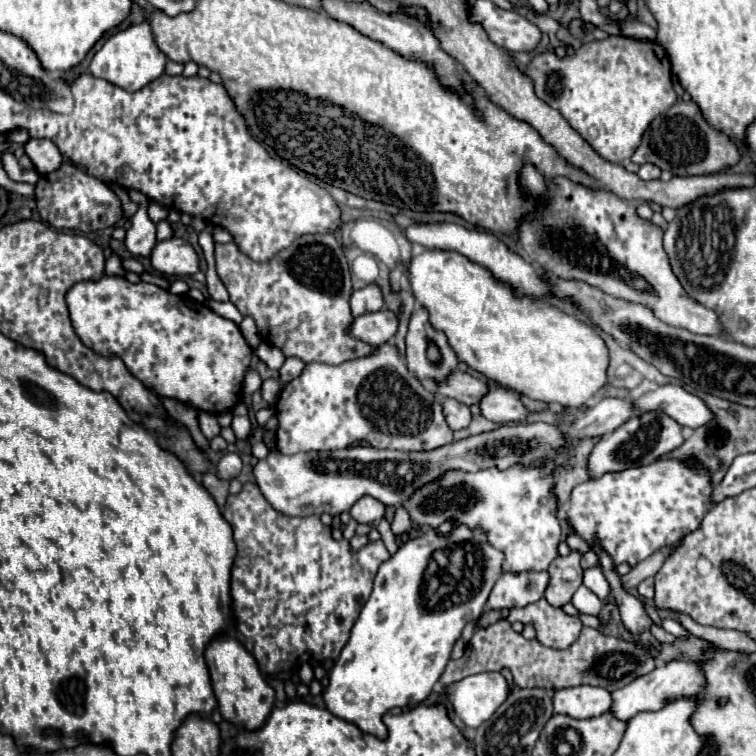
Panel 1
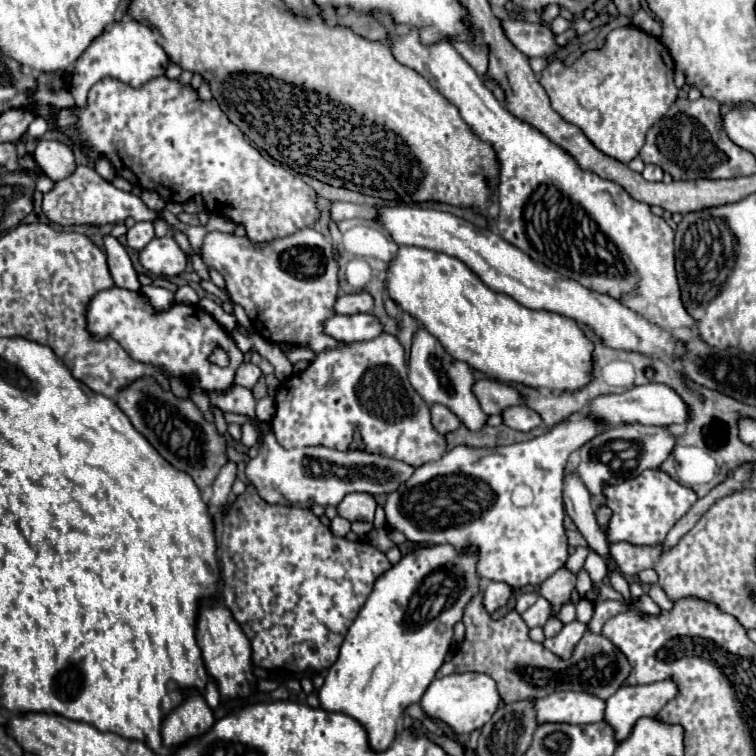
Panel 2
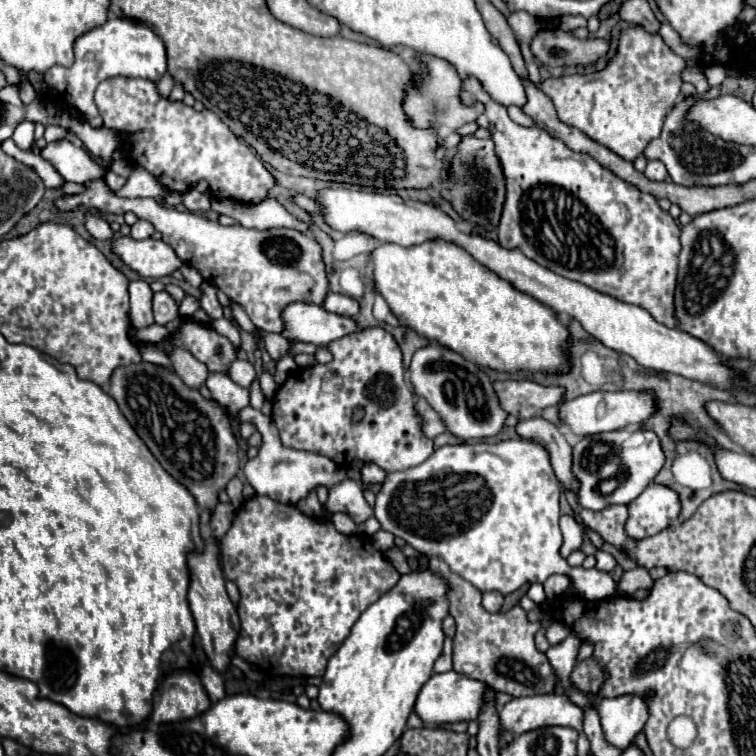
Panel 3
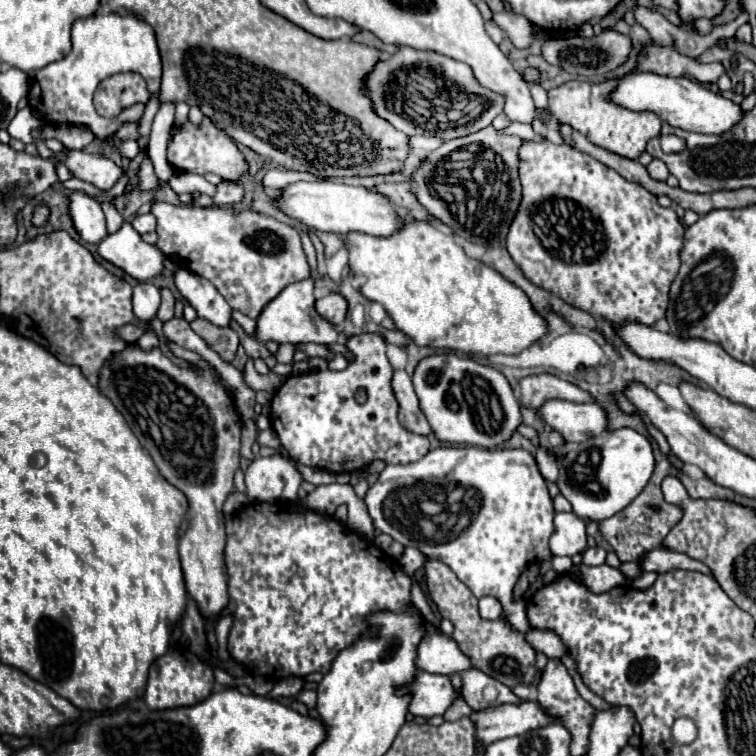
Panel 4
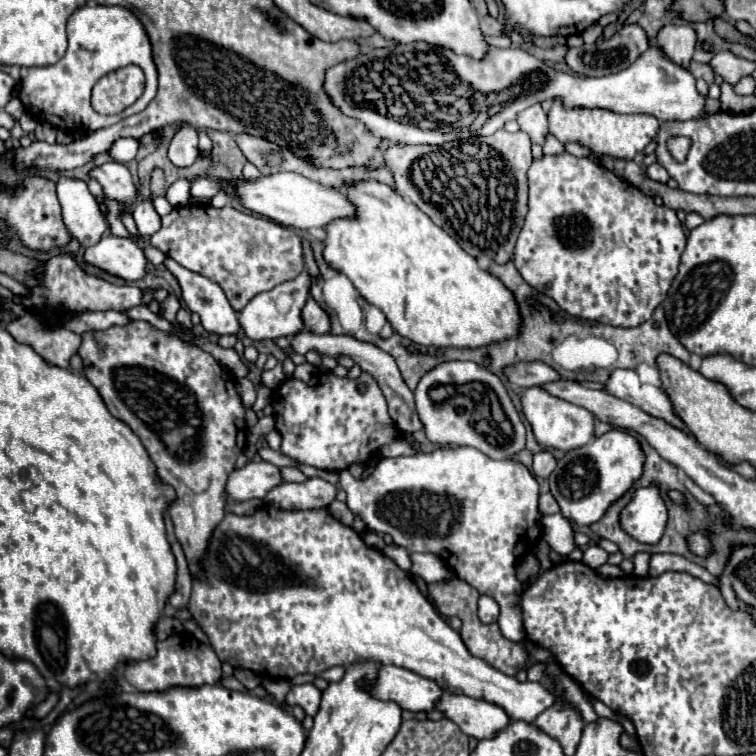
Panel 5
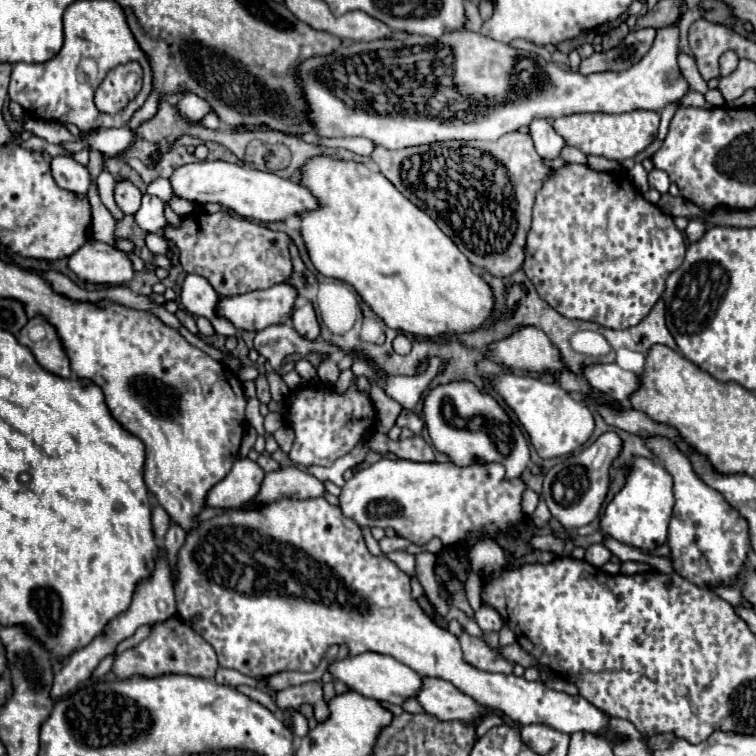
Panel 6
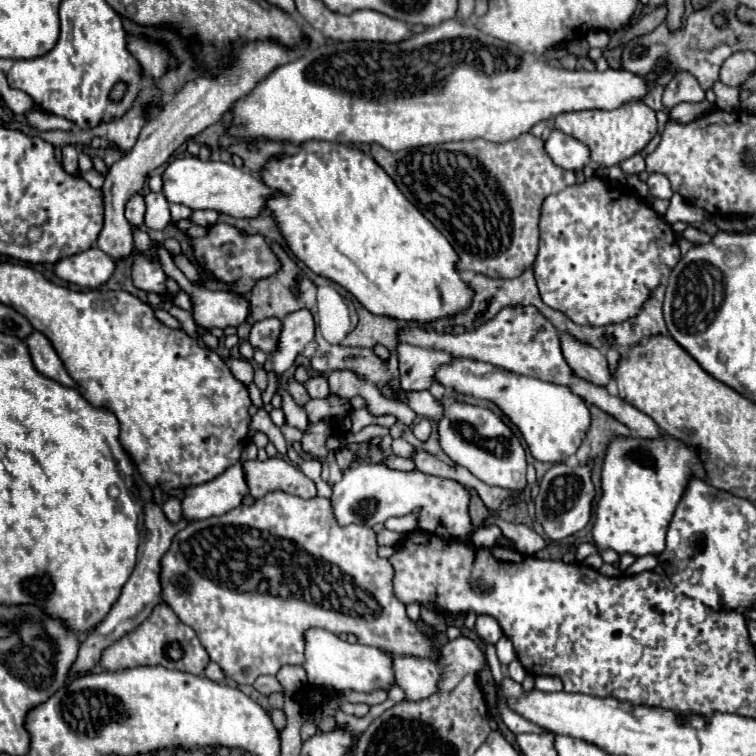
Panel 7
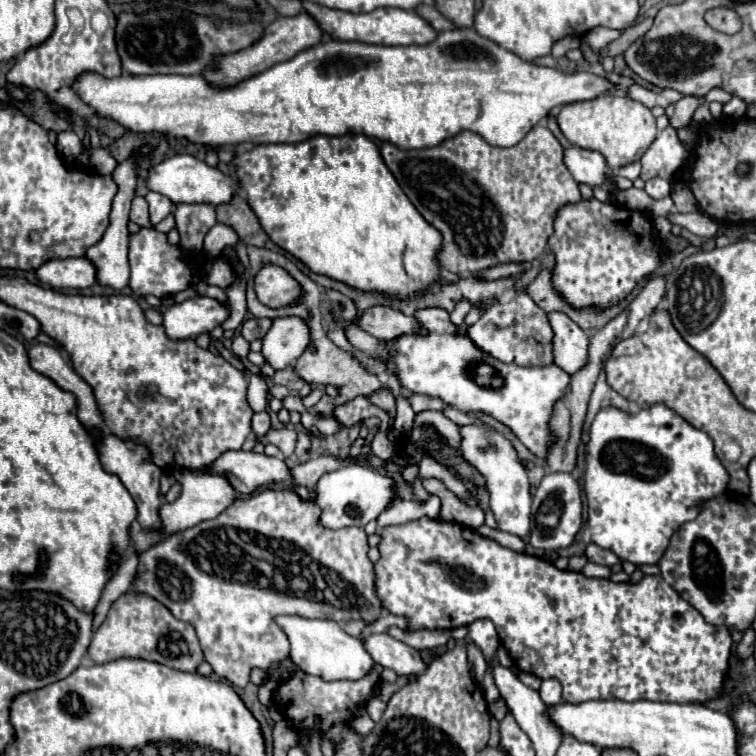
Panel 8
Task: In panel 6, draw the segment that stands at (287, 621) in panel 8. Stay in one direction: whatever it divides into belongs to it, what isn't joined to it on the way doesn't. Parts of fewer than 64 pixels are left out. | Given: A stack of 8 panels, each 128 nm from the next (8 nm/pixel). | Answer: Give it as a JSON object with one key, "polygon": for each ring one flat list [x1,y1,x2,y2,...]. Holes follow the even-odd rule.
{"polygon":[[370,650,356,654,356,656,346,656,342,660,332,660,328,664,328,672,332,674,332,680,344,682,354,692,366,698,386,700,392,704,402,704,406,698,416,698,416,692,422,686,422,678,412,668,408,668,406,664,400,664,396,658,388,654,378,654]]}

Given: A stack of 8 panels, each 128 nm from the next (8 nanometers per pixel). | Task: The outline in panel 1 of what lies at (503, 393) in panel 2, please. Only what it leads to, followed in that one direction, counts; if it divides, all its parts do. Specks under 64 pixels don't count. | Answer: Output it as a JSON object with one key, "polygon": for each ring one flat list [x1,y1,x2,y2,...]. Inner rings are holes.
{"polygon":[[452,372,448,376,448,380,444,384,436,384,434,386,442,396,448,396,448,398,454,398,466,406,472,406,472,404,480,404,480,400,488,394,488,384,478,380,478,378,472,378,470,374,466,372]]}

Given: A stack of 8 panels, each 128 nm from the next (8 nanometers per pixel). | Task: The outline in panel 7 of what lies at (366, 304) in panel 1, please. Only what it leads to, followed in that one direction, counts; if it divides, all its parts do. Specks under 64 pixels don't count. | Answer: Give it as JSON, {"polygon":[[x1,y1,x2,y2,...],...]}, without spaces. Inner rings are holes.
{"polygon":[[296,310,282,320,280,340,272,352,274,372,282,378,284,372,294,364,296,356,314,340,314,320,308,310],[278,385,277,393,282,396,281,409,285,416,285,423,291,427,305,431,308,427,307,414,303,406,298,405,281,385]]}

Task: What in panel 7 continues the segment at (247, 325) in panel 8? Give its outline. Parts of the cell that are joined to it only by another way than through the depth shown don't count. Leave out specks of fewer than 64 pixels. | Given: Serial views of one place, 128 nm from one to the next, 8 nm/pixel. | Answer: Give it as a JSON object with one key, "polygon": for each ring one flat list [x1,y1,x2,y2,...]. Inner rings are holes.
{"polygon":[[266,318,266,320,254,322,250,328,250,344,270,354,278,344,280,330,282,330,282,322,278,318]]}

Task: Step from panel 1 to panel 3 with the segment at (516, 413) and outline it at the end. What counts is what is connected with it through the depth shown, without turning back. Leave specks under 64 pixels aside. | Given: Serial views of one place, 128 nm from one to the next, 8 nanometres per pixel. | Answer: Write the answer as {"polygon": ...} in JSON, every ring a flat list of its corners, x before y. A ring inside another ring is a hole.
{"polygon":[[534,416,530,420,518,422,516,432,524,440,534,440,540,446,544,446,548,450,548,454,550,454,552,468,554,468,554,474,560,480,560,484,564,488,576,492,578,482,574,478,574,474,572,474,572,448,566,442,566,438,560,434,558,426,544,420,544,418,540,418,540,416]]}

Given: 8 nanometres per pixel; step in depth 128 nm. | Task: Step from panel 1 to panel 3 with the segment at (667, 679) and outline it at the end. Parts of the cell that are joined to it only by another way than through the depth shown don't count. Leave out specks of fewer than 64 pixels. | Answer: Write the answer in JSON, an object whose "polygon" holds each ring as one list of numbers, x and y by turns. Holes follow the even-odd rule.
{"polygon":[[640,696,602,698,596,708,604,738,616,748,626,748,648,720,646,700]]}

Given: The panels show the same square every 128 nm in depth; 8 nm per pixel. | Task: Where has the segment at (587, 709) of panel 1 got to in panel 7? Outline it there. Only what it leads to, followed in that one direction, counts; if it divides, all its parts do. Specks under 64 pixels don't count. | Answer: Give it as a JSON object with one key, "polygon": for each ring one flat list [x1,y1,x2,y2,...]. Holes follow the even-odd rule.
{"polygon":[[388,652,388,656,392,658,392,670,394,670,396,682,406,692,408,700,424,700,424,698,428,698,430,694,436,692,438,666,436,666,434,660,418,658,418,656,396,656,396,654,390,654,390,652]]}

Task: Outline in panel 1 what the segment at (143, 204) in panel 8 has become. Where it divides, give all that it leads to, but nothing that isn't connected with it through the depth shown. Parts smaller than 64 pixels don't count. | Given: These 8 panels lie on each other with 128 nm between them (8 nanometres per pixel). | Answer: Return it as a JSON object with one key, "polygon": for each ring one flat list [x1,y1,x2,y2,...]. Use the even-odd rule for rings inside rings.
{"polygon":[[30,138,28,140,26,154,30,156,30,160,34,162,34,166,36,166,36,170,40,174,54,172,56,168,60,168,60,164,64,160,54,142,50,142,50,140,38,140,38,138]]}

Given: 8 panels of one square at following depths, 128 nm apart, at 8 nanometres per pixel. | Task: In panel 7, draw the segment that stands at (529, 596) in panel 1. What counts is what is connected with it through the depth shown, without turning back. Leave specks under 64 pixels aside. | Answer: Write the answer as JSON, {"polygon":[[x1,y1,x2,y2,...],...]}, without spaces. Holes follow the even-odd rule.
{"polygon":[[478,616,476,618,476,634,486,642,486,644,496,644,502,636,502,630,498,622,492,616]]}

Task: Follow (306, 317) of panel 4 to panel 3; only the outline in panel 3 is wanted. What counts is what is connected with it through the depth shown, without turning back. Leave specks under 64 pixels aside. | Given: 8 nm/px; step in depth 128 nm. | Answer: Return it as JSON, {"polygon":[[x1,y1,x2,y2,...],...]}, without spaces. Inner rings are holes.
{"polygon":[[288,304,282,312,284,332,282,336,296,342,310,342,316,346,328,346,332,340,338,340,346,334,358,330,352,318,326,312,316,304]]}

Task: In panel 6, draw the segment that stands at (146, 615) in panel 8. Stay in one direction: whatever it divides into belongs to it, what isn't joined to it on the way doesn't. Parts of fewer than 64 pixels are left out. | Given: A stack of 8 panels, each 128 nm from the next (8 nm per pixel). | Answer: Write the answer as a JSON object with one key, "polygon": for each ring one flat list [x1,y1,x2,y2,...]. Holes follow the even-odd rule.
{"polygon":[[178,616,152,624,150,636,144,638,134,648,128,648,126,652,118,654,112,664,112,672,120,680,126,680,132,674,142,674,150,678,162,676,162,674,190,674,198,678,214,678,216,668,218,668,218,662,216,662,214,648]]}

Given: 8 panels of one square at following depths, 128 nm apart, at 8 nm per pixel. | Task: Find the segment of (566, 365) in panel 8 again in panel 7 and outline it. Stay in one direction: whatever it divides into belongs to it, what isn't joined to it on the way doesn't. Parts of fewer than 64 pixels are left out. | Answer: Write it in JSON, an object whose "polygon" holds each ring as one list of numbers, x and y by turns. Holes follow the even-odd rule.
{"polygon":[[562,332,560,340,562,340,560,344,562,344,564,360,578,378,592,382,596,386,606,386,610,382,606,356,598,348,574,338,568,332]]}

